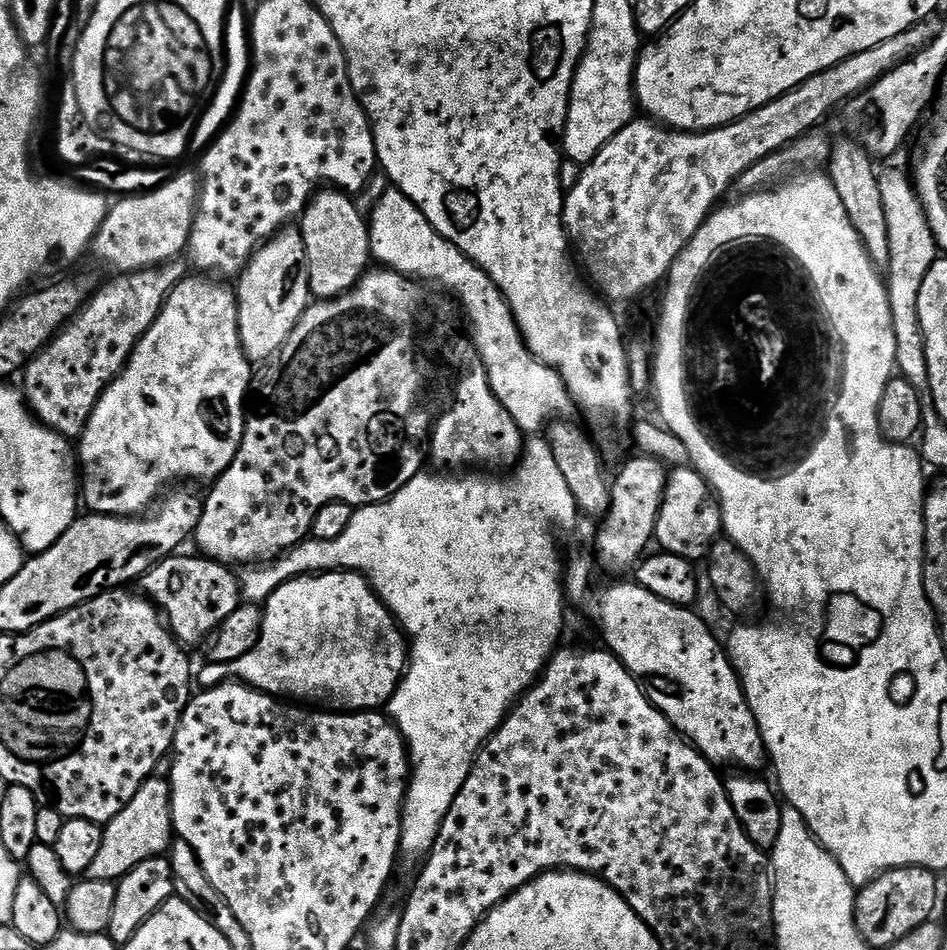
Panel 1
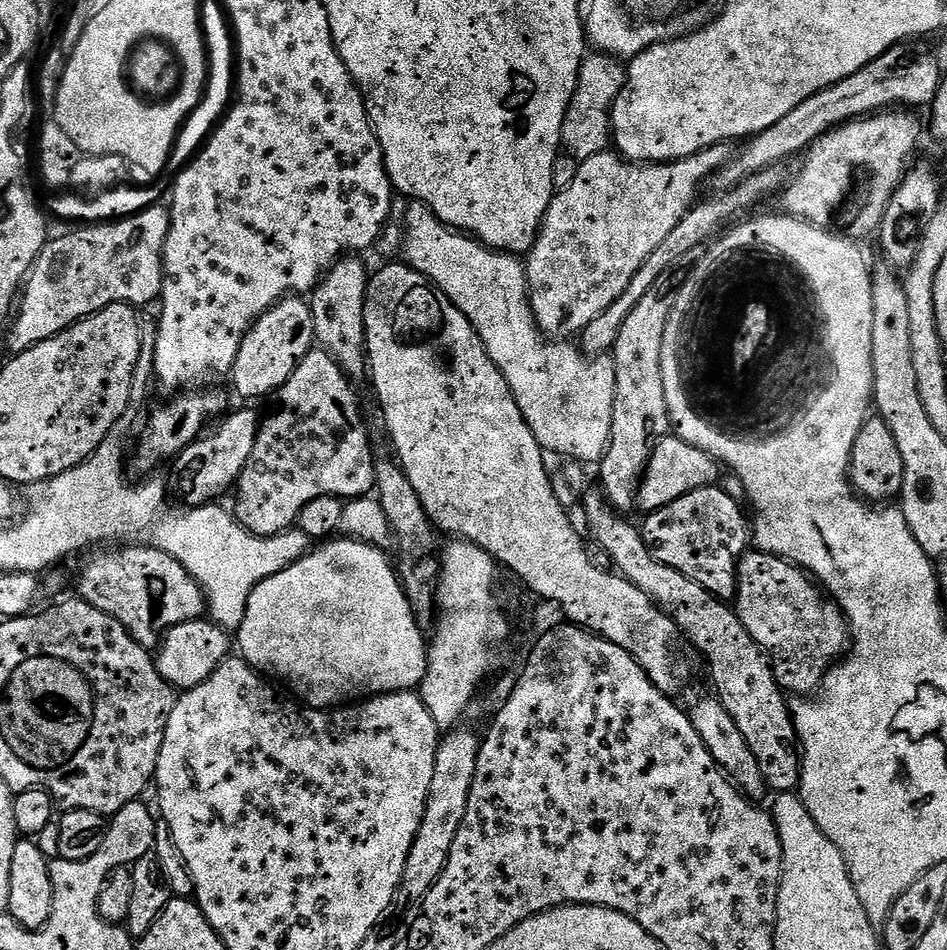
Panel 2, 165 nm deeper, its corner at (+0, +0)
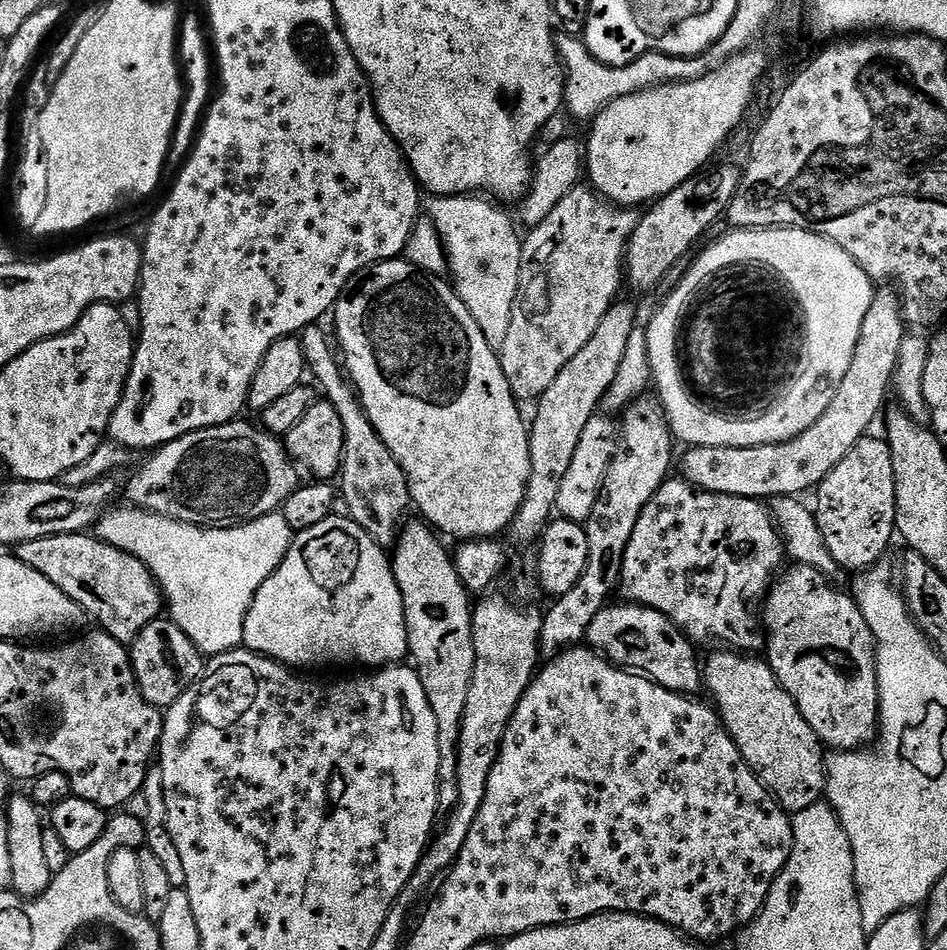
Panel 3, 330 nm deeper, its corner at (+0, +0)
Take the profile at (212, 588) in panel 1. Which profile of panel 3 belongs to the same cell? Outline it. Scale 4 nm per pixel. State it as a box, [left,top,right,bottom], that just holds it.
[16,532,166,646]

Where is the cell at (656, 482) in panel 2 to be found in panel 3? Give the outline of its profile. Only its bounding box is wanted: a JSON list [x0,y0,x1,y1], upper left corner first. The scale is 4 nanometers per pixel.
[678,286,906,500]

